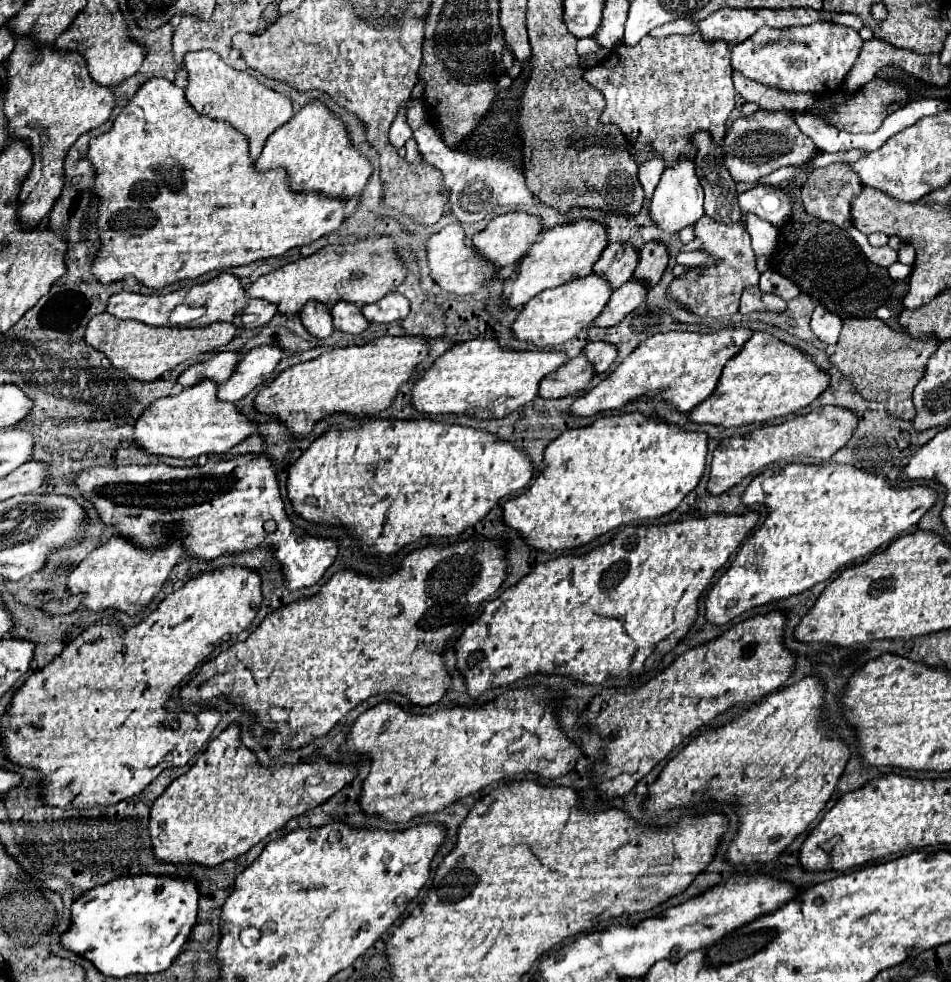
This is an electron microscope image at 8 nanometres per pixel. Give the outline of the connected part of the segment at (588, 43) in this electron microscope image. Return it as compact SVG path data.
M583 37L583 39L579 39L577 41L577 53L579 53L579 57L587 57L587 55L595 55L597 51L601 51L603 47L597 43L597 39L593 39L593 37Z

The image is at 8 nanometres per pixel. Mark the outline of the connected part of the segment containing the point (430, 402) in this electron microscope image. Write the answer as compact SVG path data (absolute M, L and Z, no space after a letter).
M477 337L457 343L439 357L413 385L413 405L421 413L505 417L521 405L533 401L545 375L557 371L567 361L563 351L517 351L503 347L497 337Z

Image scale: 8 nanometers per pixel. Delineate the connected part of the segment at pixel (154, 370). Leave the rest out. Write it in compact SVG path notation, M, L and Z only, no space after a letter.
M99 313L95 315L89 325L87 325L87 331L85 331L85 341L89 345L93 345L95 349L103 351L109 359L111 359L111 365L119 367L119 369L125 369L131 377L135 379L141 379L141 381L153 381L153 379L159 379L165 371L171 371L173 367L177 367L179 363L187 361L187 359L193 359L197 357L199 353L203 351L215 351L221 347L221 335L215 335L215 331L231 331L231 339L237 335L237 325L231 325L227 321L219 321L215 325L207 325L207 327L151 327L151 325L145 325L145 323L139 323L139 321L123 321L123 319L117 319L113 317L111 313Z

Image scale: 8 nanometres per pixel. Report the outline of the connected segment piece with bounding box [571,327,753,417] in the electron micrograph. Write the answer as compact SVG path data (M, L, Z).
M737 327L737 329L721 329L717 333L667 331L667 333L657 333L653 337L647 337L643 343L637 345L637 349L605 381L601 381L589 393L581 395L571 405L571 413L587 417L587 415L595 415L595 413L601 413L601 411L623 407L625 403L629 403L637 397L651 397L651 395L655 395L655 399L669 401L679 411L691 411L691 409L695 409L695 405L703 403L707 399L707 395L711 395L717 389L717 383L719 383L719 377L721 377L721 371L723 371L725 363L731 357L735 357L739 353L739 349L743 349L743 345L751 337L751 333L753 331L747 329L747 327Z

